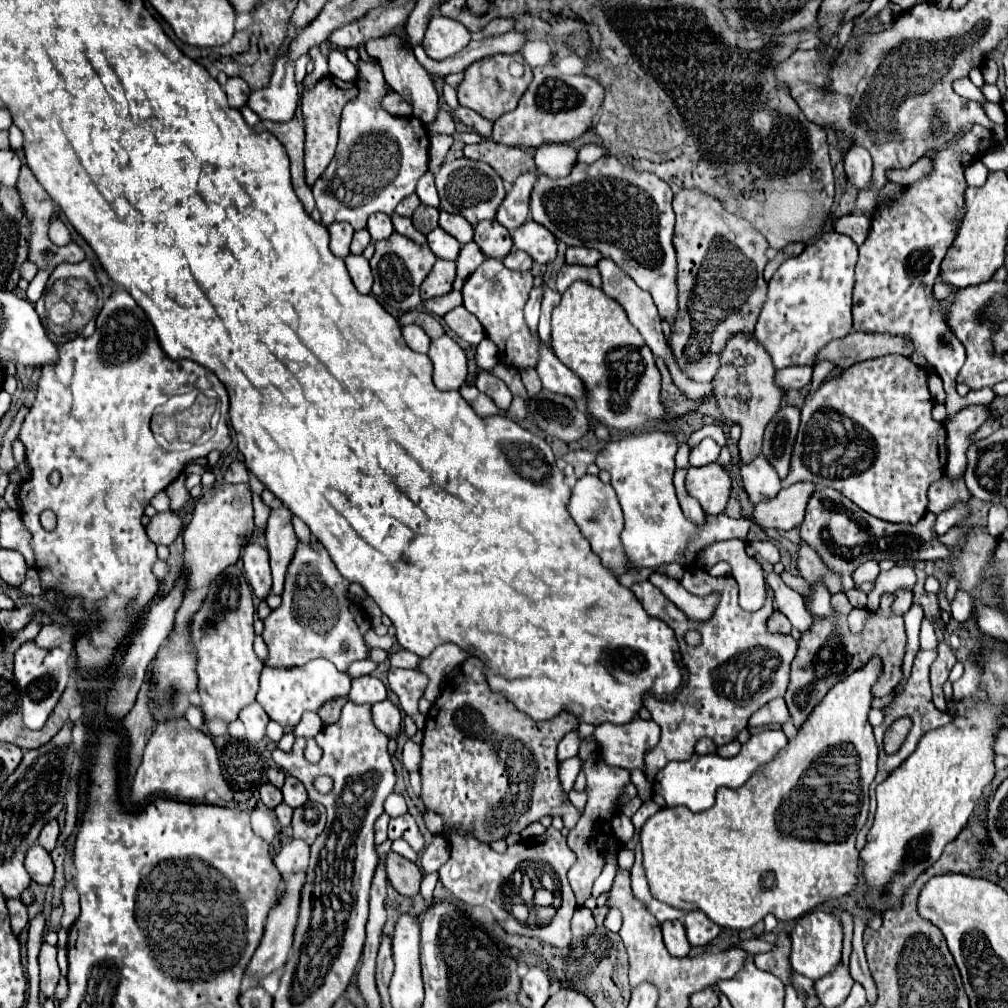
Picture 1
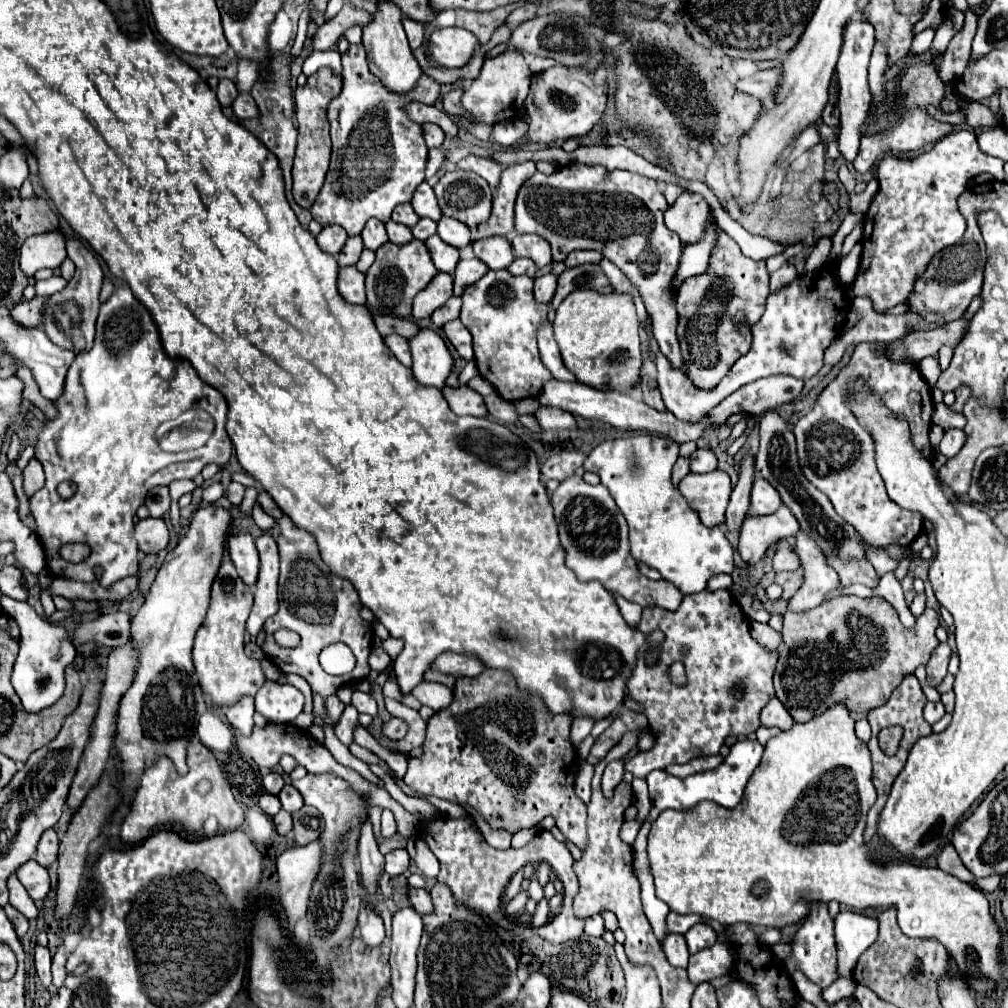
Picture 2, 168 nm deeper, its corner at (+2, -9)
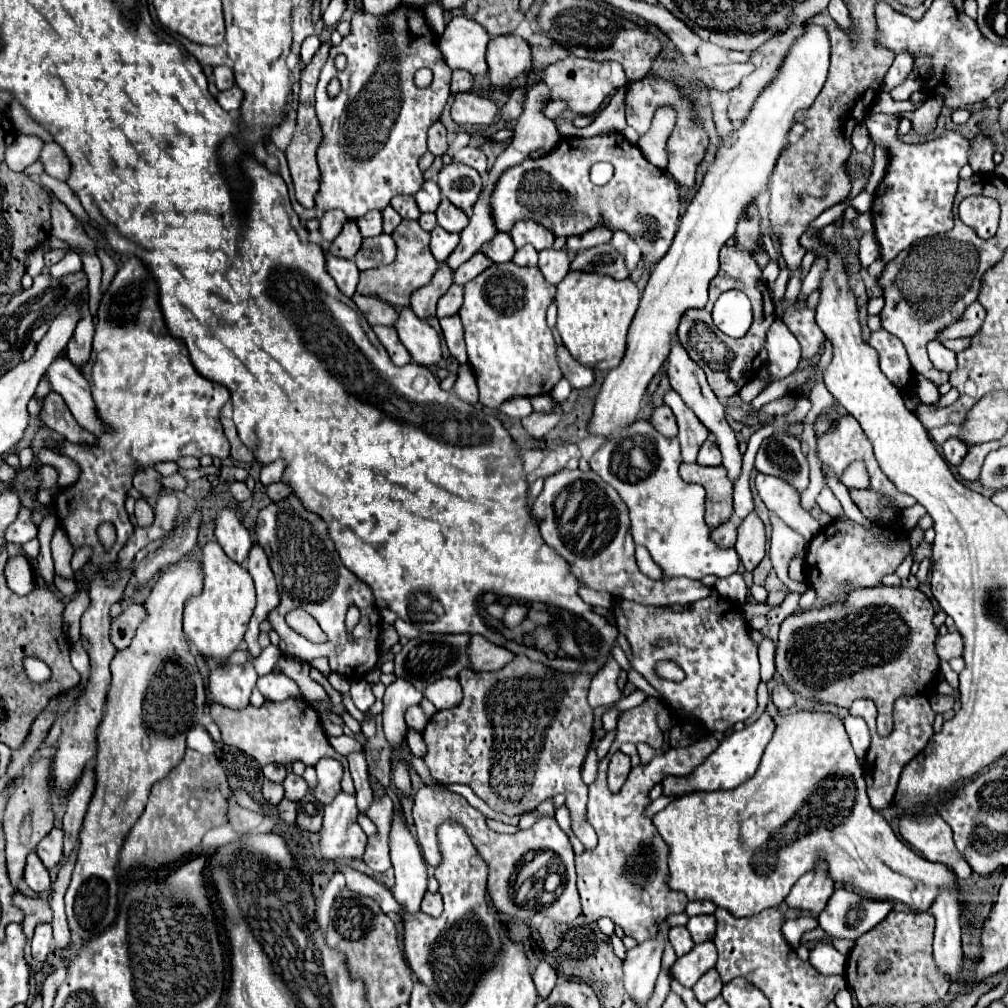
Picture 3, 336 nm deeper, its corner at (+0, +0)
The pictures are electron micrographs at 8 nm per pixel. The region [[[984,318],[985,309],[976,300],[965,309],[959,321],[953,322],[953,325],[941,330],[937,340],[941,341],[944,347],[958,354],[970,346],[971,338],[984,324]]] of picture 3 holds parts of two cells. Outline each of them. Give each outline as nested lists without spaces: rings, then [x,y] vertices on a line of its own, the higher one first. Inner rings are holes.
[[[976,300],[975,303],[970,304],[970,306],[965,309],[959,321],[953,322],[953,325],[941,330],[939,336],[937,336],[937,340],[943,342],[959,337],[972,338],[976,332],[979,331],[981,325],[984,324],[984,318],[985,309],[982,307],[981,303]]]
[[[957,338],[957,339],[953,339],[953,340],[946,340],[943,341],[942,344],[944,345],[944,347],[950,349],[950,351],[954,351],[954,353],[958,354],[959,352],[964,351],[964,349],[968,348],[970,346],[971,343],[971,338]]]

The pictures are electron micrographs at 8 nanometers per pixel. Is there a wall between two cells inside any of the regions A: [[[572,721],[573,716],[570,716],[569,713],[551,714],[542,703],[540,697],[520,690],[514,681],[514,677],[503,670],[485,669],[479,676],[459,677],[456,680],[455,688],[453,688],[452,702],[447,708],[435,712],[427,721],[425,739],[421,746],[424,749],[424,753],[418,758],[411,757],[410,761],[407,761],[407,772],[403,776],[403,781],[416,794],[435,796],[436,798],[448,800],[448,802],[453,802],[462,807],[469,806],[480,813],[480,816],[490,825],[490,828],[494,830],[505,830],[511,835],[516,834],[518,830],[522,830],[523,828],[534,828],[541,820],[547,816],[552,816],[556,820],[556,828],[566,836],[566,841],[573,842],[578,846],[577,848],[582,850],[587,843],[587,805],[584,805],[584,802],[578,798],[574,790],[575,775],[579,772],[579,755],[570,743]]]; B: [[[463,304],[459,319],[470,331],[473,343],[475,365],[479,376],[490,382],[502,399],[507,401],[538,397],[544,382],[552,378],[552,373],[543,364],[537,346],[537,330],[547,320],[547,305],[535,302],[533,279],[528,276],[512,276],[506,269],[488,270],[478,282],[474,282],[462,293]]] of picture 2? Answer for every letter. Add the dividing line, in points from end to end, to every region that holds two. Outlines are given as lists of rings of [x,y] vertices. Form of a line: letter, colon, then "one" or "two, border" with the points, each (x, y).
A: one
B: one

